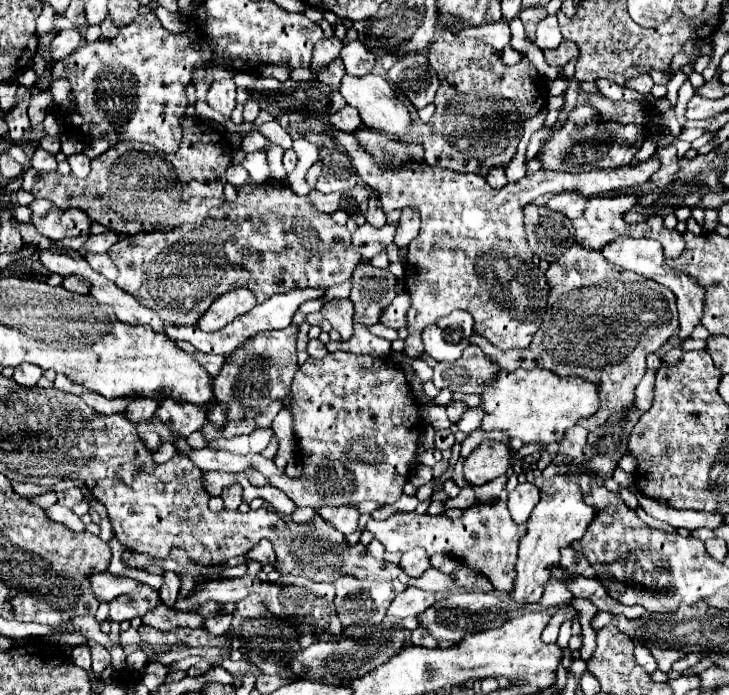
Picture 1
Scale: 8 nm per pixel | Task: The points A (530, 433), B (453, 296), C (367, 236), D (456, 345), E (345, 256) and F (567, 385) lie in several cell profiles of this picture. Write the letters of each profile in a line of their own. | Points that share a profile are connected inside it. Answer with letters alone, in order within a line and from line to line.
A F
B
C
D
E

